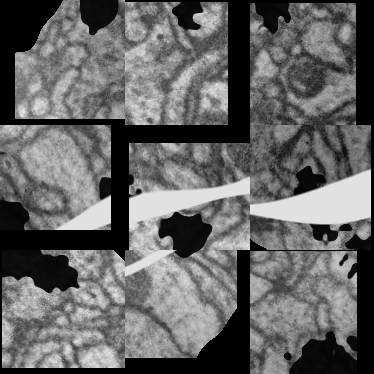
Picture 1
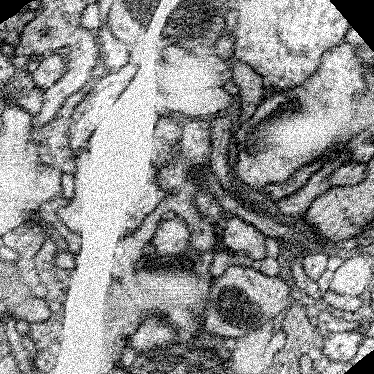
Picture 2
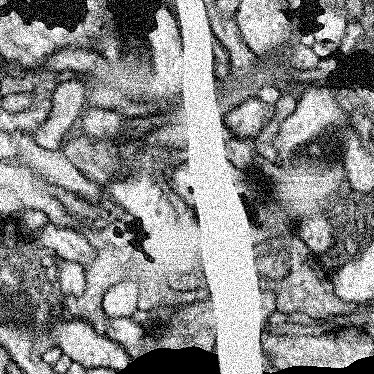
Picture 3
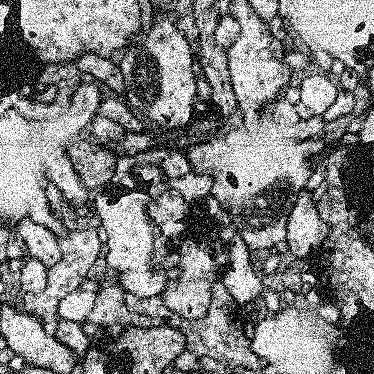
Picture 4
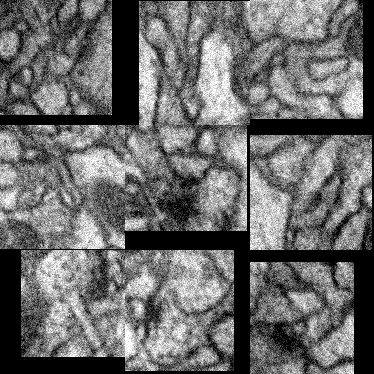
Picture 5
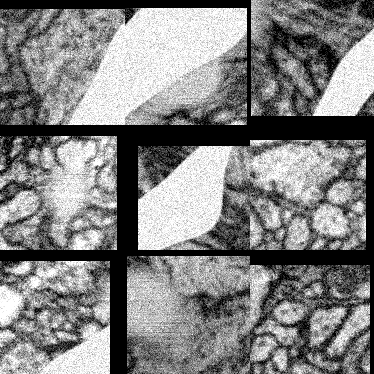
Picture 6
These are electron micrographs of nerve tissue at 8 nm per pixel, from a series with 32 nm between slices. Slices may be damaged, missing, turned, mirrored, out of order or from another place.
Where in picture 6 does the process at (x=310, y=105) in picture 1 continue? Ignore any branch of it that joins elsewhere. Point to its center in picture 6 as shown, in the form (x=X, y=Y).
(x=249, y=233)

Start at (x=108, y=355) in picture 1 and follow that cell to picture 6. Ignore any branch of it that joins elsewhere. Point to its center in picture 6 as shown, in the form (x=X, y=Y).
(x=298, y=234)

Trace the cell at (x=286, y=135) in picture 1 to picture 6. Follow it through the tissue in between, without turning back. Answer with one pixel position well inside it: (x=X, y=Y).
(x=322, y=322)

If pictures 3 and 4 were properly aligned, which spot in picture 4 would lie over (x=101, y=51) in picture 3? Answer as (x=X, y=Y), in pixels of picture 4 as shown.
(x=116, y=60)

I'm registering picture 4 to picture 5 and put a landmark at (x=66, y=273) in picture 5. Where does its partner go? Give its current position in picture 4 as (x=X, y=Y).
(x=355, y=274)

